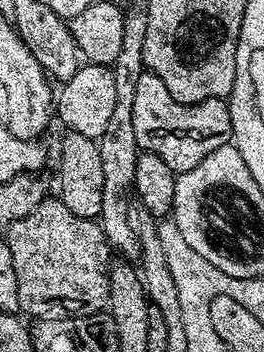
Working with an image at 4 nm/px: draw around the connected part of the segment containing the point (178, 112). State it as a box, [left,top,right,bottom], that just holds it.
[133,70,232,174]

